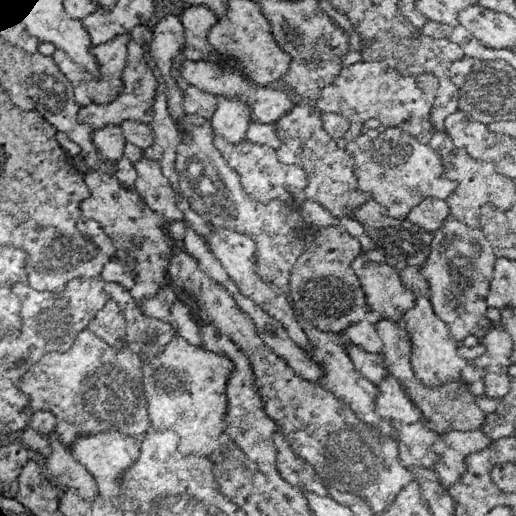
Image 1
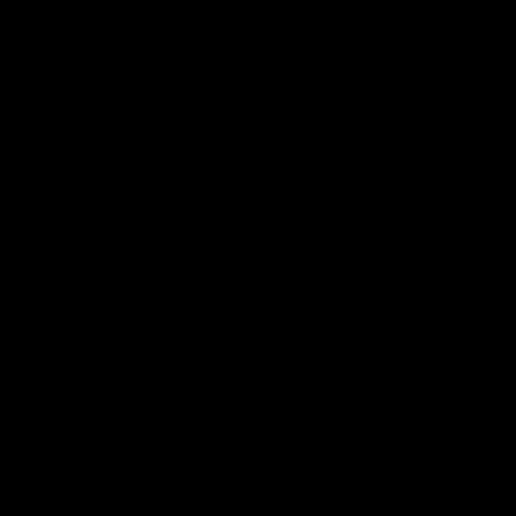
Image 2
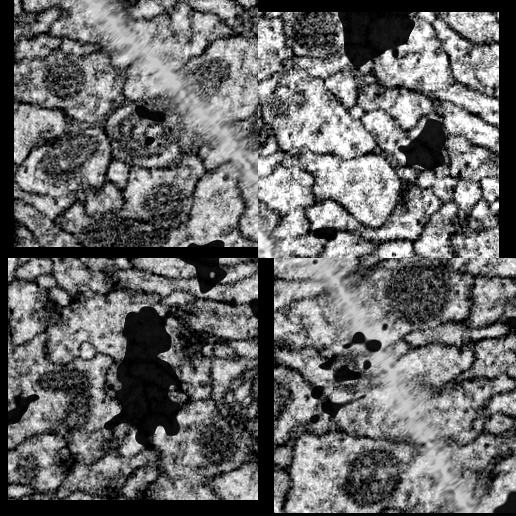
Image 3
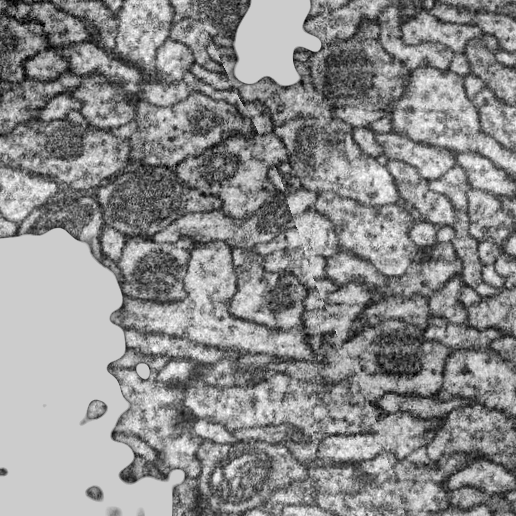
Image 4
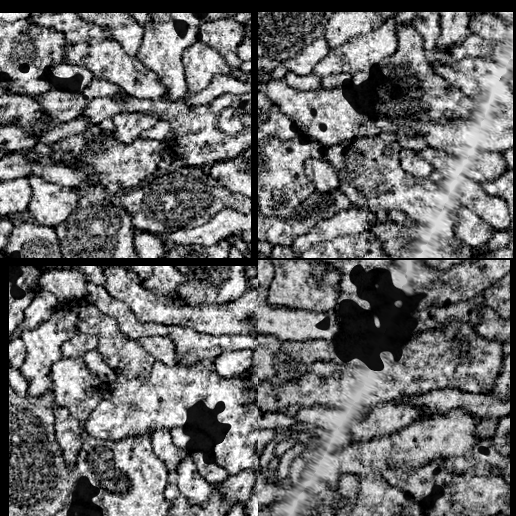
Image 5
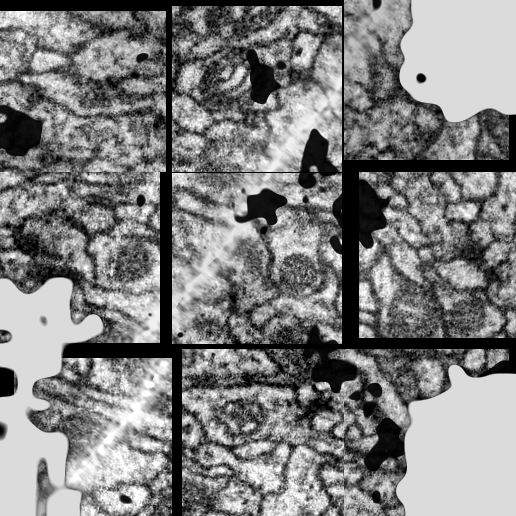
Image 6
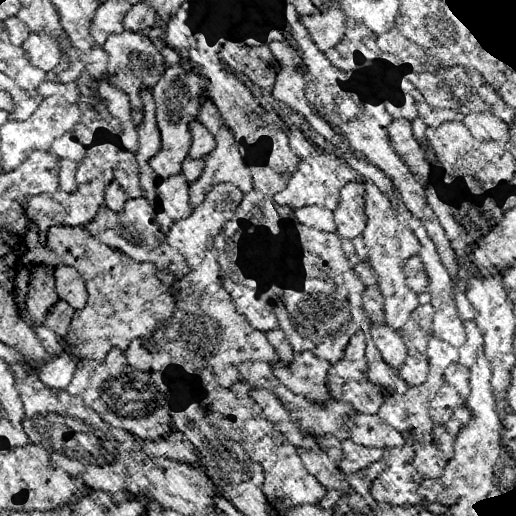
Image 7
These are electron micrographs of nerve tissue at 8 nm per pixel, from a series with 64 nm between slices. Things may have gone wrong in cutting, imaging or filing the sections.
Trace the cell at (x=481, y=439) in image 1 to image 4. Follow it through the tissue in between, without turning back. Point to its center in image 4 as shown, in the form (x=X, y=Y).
(x=444, y=303)

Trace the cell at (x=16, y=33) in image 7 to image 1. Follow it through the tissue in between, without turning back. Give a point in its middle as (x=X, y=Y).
(x=76, y=5)

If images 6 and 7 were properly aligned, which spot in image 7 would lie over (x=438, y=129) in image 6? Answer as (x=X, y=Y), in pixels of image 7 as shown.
(x=28, y=205)

